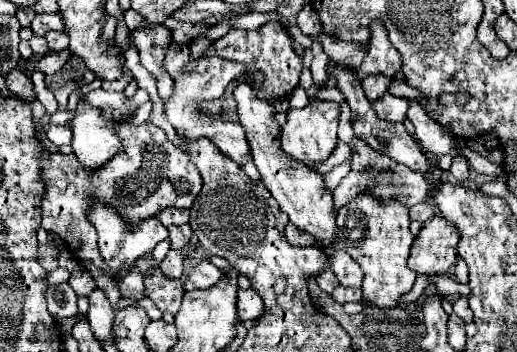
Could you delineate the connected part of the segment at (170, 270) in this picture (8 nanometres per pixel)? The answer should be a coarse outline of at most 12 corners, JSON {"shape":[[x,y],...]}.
{"shape":[[169,249],[161,261],[163,275],[181,277],[183,251]]}

